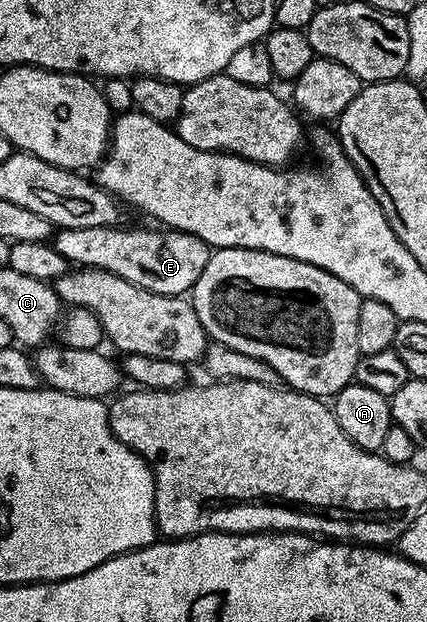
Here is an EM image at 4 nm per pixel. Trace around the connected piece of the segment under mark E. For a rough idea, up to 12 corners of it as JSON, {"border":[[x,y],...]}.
{"border":[[62,227],[55,250],[151,293],[192,292],[209,244],[186,231]]}

